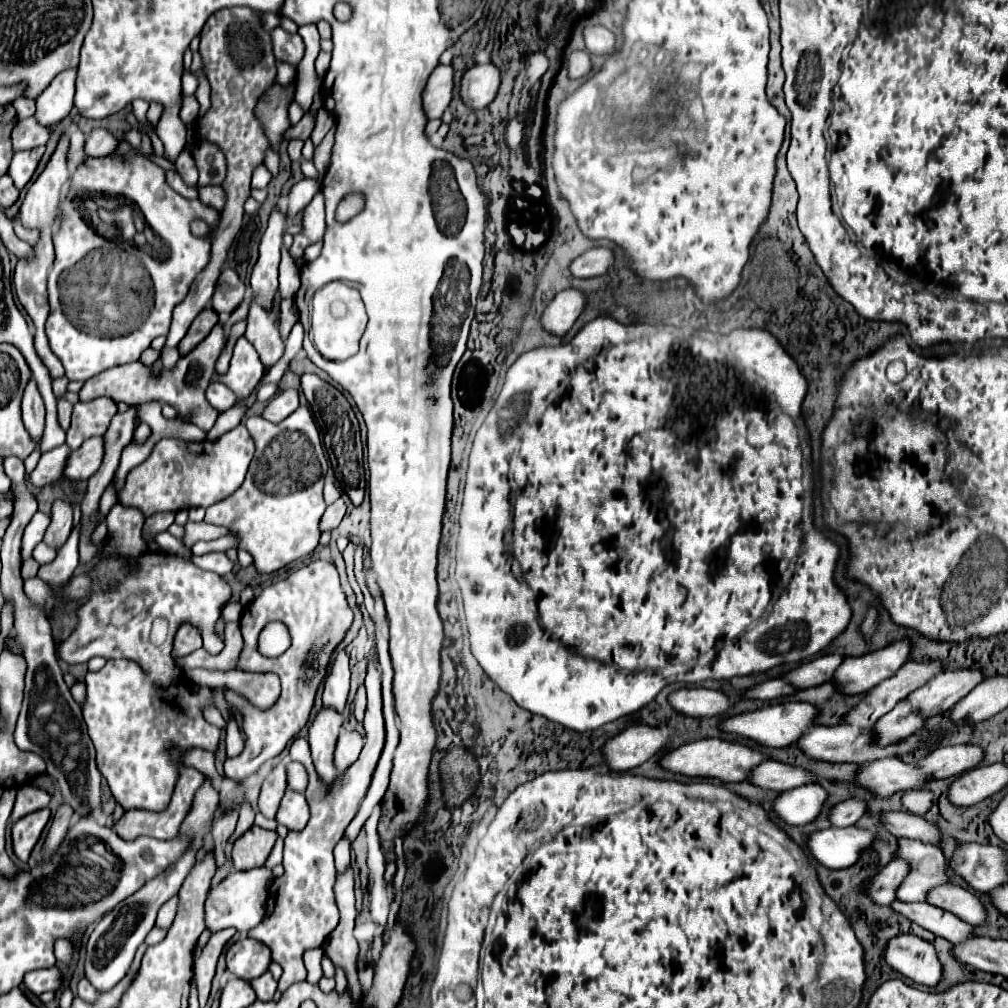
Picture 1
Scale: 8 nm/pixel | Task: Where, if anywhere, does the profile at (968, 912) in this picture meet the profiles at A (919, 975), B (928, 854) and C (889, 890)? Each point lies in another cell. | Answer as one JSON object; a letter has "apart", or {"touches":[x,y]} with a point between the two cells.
{"A":"apart","B":{"touches":[936,887]},"C":"apart"}

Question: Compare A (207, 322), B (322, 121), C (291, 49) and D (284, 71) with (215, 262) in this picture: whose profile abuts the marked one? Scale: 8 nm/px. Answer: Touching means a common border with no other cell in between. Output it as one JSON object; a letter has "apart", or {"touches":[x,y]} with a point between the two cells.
{"A":{"touches":[190,324]},"B":"apart","C":{"touches":[271,46]},"D":{"touches":[276,70]}}

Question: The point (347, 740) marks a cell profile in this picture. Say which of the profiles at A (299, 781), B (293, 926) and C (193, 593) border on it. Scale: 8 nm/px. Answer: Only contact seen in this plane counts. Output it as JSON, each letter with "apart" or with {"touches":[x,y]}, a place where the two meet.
{"A":"apart","B":{"touches":[358,755]},"C":"apart"}

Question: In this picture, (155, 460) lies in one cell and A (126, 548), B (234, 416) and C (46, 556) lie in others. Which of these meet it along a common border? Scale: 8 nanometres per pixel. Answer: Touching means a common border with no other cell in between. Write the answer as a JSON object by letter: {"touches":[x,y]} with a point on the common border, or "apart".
{"A":{"touches":[133,506]},"B":{"touches":[224,433]},"C":"apart"}

